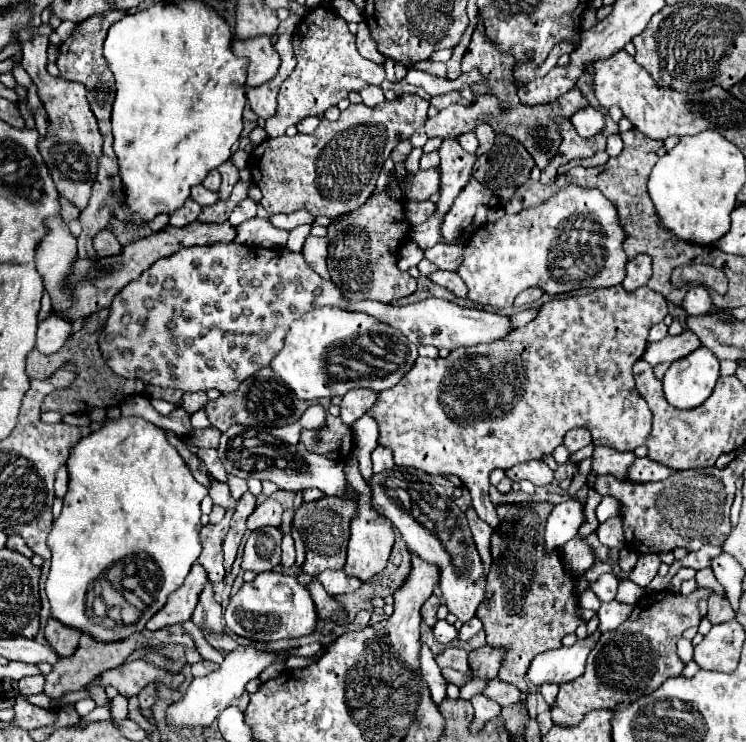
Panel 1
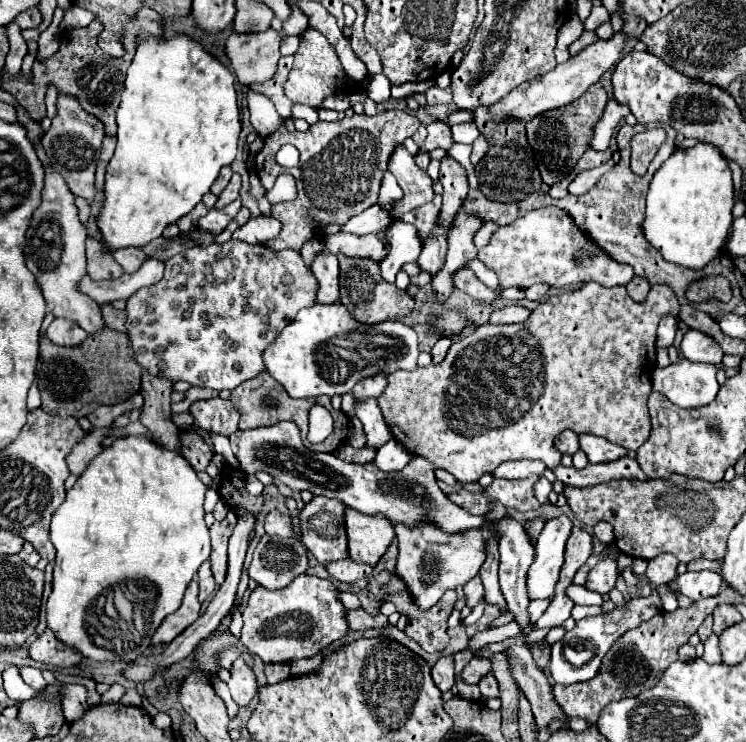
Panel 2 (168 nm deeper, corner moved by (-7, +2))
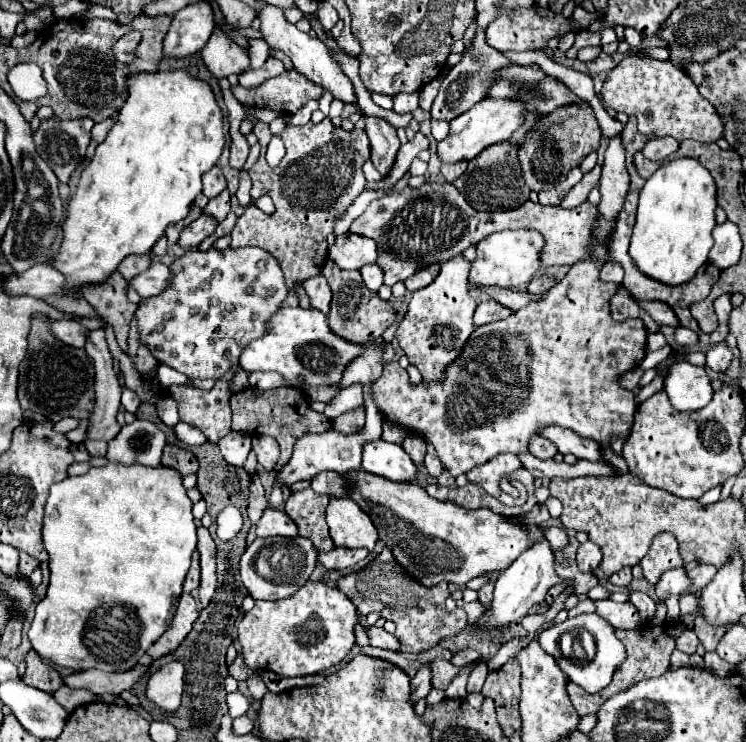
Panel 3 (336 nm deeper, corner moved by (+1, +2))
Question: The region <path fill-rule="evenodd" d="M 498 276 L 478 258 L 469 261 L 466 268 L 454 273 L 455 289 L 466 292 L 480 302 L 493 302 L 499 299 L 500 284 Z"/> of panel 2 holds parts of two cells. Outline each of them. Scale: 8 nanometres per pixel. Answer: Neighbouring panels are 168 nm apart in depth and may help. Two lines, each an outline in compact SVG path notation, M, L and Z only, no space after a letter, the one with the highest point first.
M477 257L470 260L467 267L471 268L471 270L475 272L477 278L479 278L487 287L491 288L492 290L497 290L500 288L498 276L481 261L479 261Z
M468 267L458 269L457 273L454 273L453 282L455 289L466 292L480 302L493 302L499 299L501 294L500 288L492 290L487 287Z

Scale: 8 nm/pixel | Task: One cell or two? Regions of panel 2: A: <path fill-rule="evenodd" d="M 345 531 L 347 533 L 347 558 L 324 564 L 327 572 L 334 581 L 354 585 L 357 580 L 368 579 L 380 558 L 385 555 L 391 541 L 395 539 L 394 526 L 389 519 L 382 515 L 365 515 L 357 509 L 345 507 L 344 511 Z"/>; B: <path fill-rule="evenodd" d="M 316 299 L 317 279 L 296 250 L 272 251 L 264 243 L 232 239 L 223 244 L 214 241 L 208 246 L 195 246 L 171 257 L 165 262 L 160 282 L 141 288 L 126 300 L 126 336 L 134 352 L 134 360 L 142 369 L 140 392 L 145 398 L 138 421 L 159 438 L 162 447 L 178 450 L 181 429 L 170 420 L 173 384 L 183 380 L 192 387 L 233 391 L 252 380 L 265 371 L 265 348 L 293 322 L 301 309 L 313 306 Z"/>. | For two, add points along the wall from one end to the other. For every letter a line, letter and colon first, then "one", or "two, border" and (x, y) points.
A: two, border (347, 557), (358, 563), (368, 563), (373, 567)
B: two, border (142, 369), (144, 368), (153, 375), (159, 375), (174, 382)

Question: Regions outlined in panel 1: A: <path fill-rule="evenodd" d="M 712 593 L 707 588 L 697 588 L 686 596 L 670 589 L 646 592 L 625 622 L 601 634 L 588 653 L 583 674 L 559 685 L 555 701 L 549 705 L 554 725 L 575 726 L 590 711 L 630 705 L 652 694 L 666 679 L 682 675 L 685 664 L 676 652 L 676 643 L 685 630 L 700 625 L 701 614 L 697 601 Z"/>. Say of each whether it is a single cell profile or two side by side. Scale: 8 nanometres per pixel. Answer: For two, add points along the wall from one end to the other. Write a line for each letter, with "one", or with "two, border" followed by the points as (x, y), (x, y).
A: one

